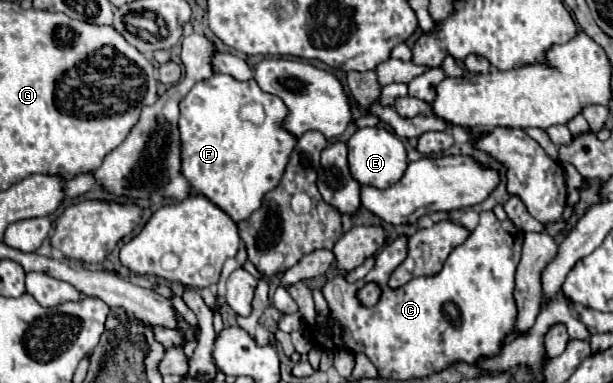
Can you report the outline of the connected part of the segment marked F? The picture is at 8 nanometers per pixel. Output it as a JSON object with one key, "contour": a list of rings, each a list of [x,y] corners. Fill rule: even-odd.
{"contour":[[[216,74],[210,80],[198,82],[186,98],[180,102],[180,172],[188,180],[188,190],[192,196],[204,196],[224,214],[228,214],[236,224],[246,220],[254,210],[260,208],[260,202],[276,182],[288,162],[288,154],[296,144],[296,138],[286,130],[280,130],[280,118],[286,110],[280,98],[264,94],[254,80],[238,82],[228,74]],[[258,110],[260,120],[250,118],[250,112]]]}

